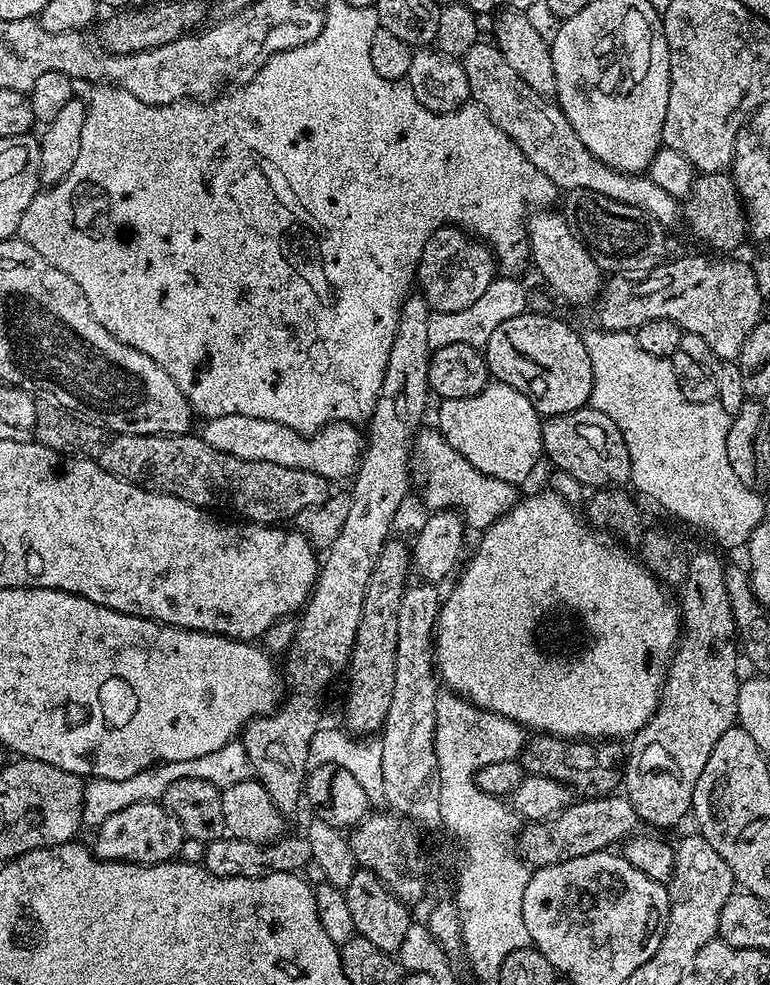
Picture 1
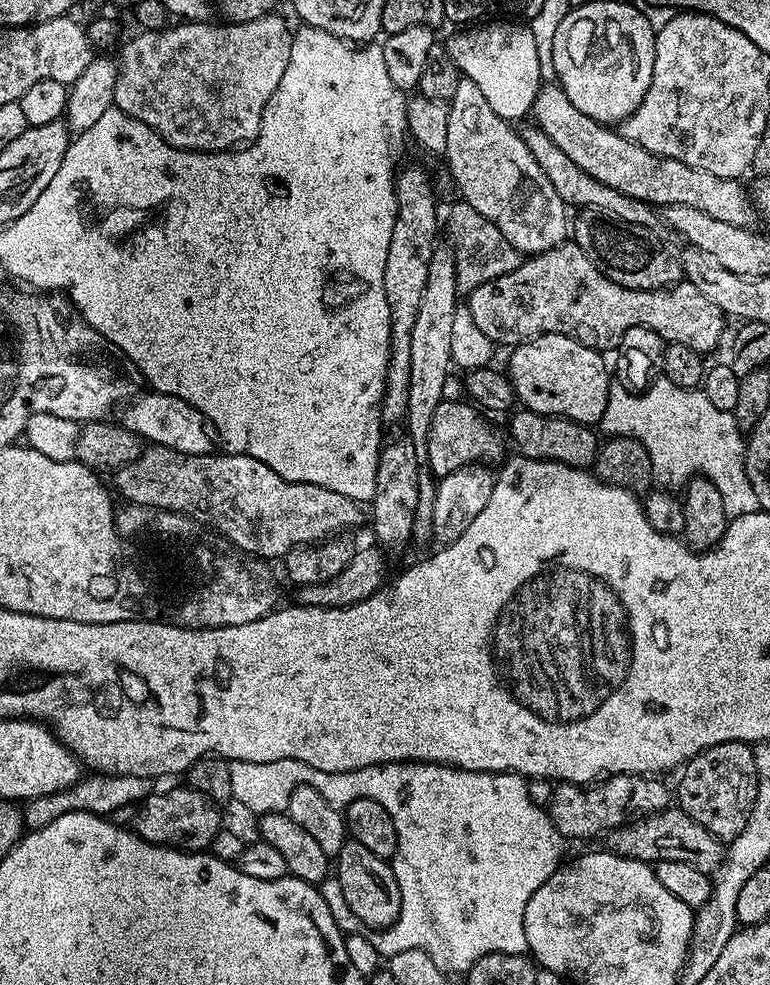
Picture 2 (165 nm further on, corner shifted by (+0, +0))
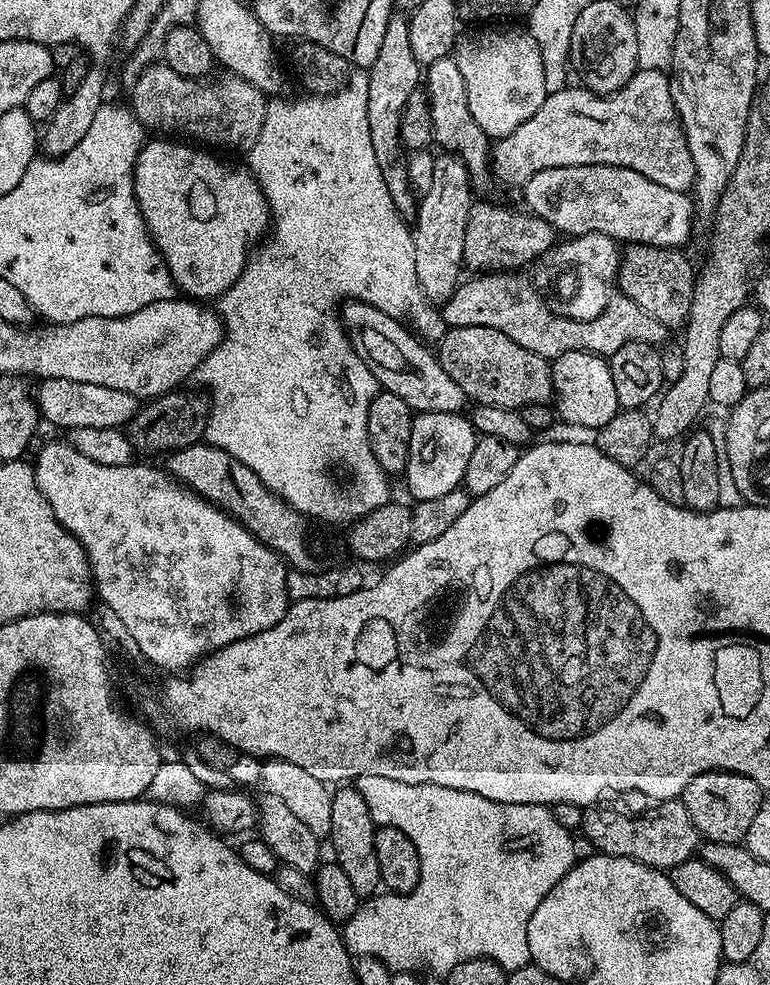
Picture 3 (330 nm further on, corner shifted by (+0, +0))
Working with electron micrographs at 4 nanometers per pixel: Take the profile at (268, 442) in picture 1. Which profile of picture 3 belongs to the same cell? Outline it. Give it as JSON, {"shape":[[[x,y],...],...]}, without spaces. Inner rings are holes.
{"shape":[[[50,378],[39,381],[40,389],[35,389],[34,399],[41,417],[44,416],[56,428],[81,428],[82,426],[94,426],[94,430],[103,428],[123,429],[128,421],[138,411],[138,397],[134,394],[126,394],[126,390],[110,390],[110,386],[94,386],[94,382],[70,382],[70,378]]]}

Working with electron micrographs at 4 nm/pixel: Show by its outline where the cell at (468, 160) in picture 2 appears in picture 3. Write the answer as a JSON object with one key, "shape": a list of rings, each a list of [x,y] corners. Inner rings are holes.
{"shape":[[[451,55],[438,58],[438,62],[427,65],[426,91],[428,104],[432,107],[432,134],[435,143],[445,144],[449,153],[459,156],[469,173],[487,173],[490,168],[490,137],[484,133],[482,126],[478,126],[478,122],[474,122],[470,114],[466,82],[462,82],[462,73]]]}

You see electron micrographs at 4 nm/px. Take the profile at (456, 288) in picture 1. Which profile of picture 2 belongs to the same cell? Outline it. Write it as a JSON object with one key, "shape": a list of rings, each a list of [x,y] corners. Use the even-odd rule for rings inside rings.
{"shape":[[[456,202],[452,213],[446,216],[446,236],[454,254],[456,267],[456,285],[461,294],[473,292],[491,280],[502,278],[502,274],[510,274],[510,270],[518,270],[522,262],[522,254],[510,242],[506,242],[506,234],[490,222],[490,218],[482,218],[474,206],[463,202]]]}

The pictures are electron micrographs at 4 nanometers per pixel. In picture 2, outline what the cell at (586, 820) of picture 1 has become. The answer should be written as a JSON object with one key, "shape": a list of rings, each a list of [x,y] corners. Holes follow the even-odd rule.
{"shape":[[[669,806],[661,812],[653,812],[650,816],[633,819],[621,828],[607,833],[607,840],[607,851],[616,856],[645,862],[687,862],[688,865],[709,874],[715,873],[726,856],[725,845],[719,838],[712,836],[710,830],[698,826],[698,822],[694,822],[694,818],[690,818],[678,806]]]}

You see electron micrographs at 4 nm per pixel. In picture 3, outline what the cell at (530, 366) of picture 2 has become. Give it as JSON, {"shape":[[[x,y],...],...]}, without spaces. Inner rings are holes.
{"shape":[[[574,350],[563,352],[557,360],[551,361],[554,407],[561,421],[576,428],[599,430],[621,411],[618,394],[614,390],[614,374],[610,374],[608,360],[593,352]]]}

